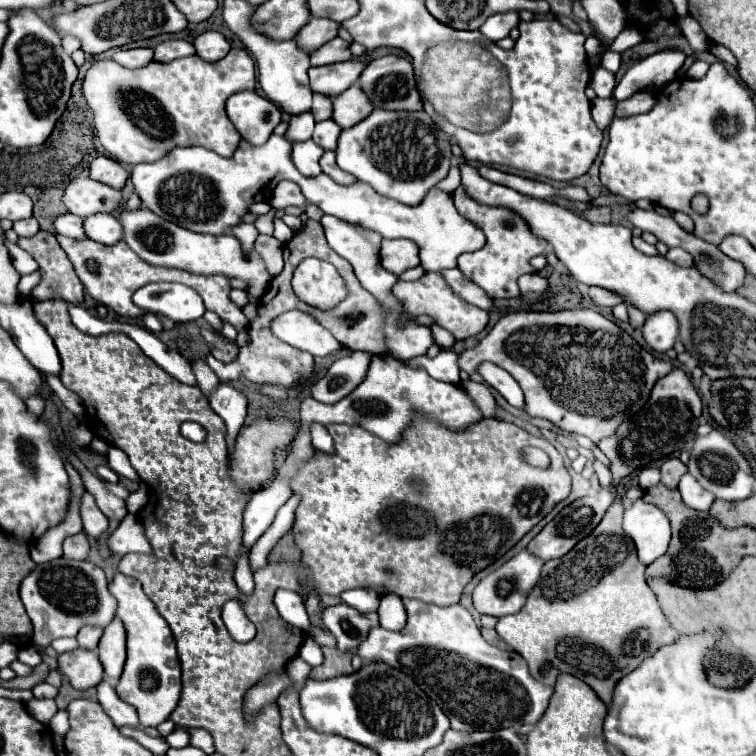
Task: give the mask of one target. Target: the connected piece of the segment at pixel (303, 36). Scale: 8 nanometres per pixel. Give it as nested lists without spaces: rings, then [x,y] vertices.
[[[312,17],[308,21],[308,27],[302,27],[296,33],[294,41],[296,41],[296,45],[302,47],[304,53],[312,55],[316,49],[320,49],[324,43],[328,43],[330,39],[336,37],[338,27],[340,25],[332,23],[330,19],[316,19],[316,17]]]

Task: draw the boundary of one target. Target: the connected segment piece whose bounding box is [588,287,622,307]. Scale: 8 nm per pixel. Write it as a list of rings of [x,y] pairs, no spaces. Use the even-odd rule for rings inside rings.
[[[590,287],[588,295],[596,305],[610,305],[612,307],[622,301],[622,299],[616,299],[616,295],[612,295],[610,291],[600,291],[600,287]]]

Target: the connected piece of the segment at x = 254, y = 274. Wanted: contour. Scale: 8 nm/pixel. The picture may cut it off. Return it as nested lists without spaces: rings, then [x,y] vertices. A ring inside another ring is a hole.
[[[148,209],[138,211],[122,211],[120,223],[124,227],[124,241],[128,247],[142,257],[150,265],[162,265],[162,267],[176,267],[190,273],[220,273],[226,277],[236,277],[247,283],[247,291],[256,299],[260,299],[270,283],[270,275],[264,267],[262,257],[252,251],[252,259],[244,259],[244,251],[240,241],[234,235],[200,235],[186,231],[174,223],[168,223],[154,215]]]

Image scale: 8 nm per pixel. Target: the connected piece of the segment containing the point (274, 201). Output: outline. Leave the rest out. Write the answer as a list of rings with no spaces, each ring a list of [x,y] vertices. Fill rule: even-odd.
[[[280,181],[272,193],[270,199],[272,209],[284,209],[288,205],[296,205],[296,207],[304,207],[304,195],[300,193],[300,187],[296,187],[296,183],[290,181]]]

